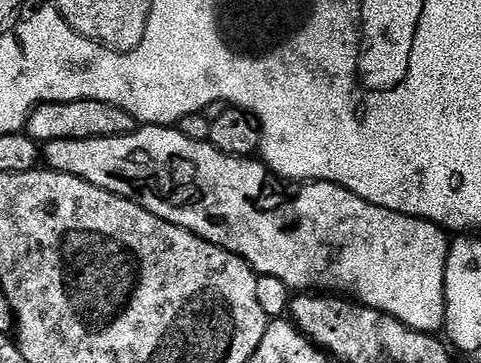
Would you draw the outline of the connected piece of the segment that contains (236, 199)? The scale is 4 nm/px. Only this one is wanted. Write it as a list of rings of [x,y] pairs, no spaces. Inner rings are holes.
[[[140,125],[131,134],[125,136],[113,136],[112,138],[90,138],[89,140],[53,140],[46,143],[41,150],[48,170],[56,170],[69,176],[77,176],[97,188],[105,188],[122,198],[128,198],[130,202],[144,206],[149,212],[161,216],[161,220],[169,220],[189,232],[193,232],[198,238],[206,242],[217,244],[237,256],[241,256],[255,269],[255,273],[277,276],[295,292],[334,292],[339,296],[346,296],[361,306],[368,306],[374,310],[380,310],[397,319],[401,324],[413,328],[417,332],[438,335],[444,329],[447,317],[445,316],[445,296],[443,295],[443,281],[445,280],[445,268],[447,267],[448,235],[443,227],[436,226],[434,222],[426,222],[424,218],[414,218],[408,214],[398,214],[389,208],[375,206],[367,202],[361,196],[349,192],[340,186],[334,186],[332,182],[309,182],[306,184],[288,184],[272,175],[271,171],[263,165],[262,161],[251,158],[234,158],[211,145],[210,141],[198,142],[189,140],[178,128],[169,126],[144,126]]]

